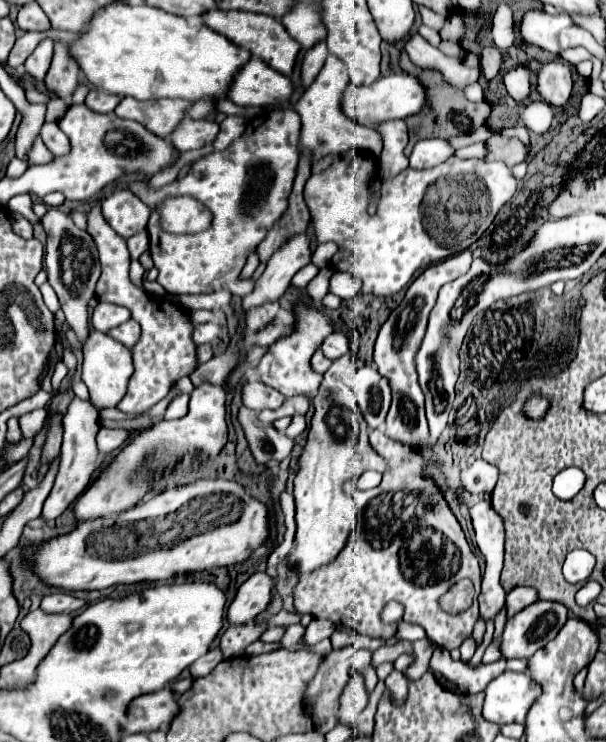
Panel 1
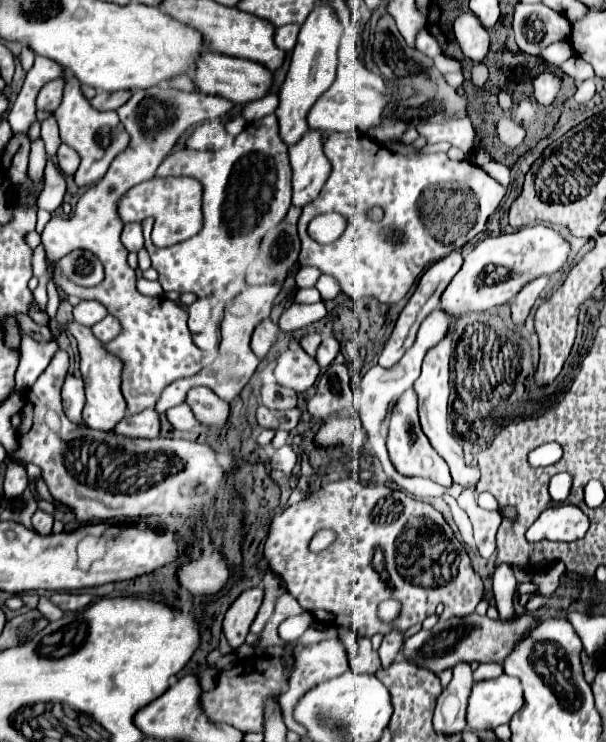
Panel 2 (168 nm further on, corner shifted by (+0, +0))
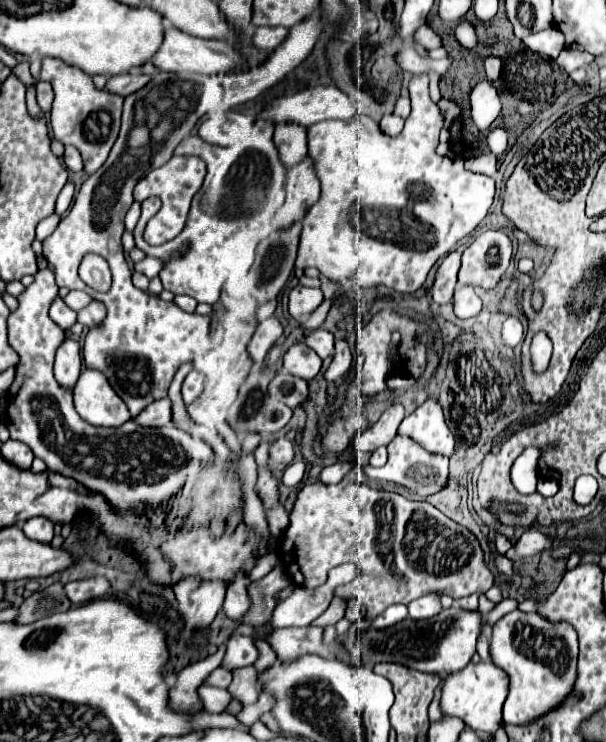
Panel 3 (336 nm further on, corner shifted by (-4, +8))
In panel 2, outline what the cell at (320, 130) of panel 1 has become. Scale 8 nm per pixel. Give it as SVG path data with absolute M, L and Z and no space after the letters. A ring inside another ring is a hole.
M308 130L308 134L288 150L292 164L292 204L296 208L314 202L328 180L330 162L322 152L324 136L324 132Z

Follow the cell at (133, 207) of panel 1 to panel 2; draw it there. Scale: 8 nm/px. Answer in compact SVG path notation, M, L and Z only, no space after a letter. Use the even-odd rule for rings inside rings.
M168 176L168 178L152 178L130 188L120 204L118 204L120 218L128 222L142 222L148 216L156 218L152 242L158 248L166 248L178 244L182 240L192 238L202 228L202 184L188 176Z

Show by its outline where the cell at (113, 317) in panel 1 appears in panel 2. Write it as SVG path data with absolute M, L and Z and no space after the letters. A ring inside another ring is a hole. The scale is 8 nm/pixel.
M82 300L80 304L74 306L72 314L74 314L74 320L76 320L76 322L80 322L80 324L84 324L84 326L92 326L92 324L100 322L108 312L106 312L106 308L104 308L102 304L98 304L98 302Z

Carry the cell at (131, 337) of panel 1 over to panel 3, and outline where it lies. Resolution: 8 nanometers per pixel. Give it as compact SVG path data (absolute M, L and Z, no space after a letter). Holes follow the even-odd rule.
M92 302L82 312L78 312L78 322L84 324L86 328L100 326L104 320L106 320L106 306L102 302Z

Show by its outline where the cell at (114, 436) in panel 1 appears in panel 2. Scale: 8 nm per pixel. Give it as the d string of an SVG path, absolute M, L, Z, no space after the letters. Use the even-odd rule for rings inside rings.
M146 408L138 414L126 416L116 424L114 432L132 438L156 438L160 434L160 416L154 408Z

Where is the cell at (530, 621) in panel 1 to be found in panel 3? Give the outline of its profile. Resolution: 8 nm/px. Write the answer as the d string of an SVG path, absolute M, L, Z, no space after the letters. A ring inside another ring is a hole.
M458 602L452 604L452 608L442 610L440 614L428 618L428 620L412 620L406 618L400 624L394 624L386 630L374 630L370 628L360 640L356 626L350 630L350 636L338 636L334 654L338 660L358 666L378 664L378 662L398 662L408 668L420 670L420 672L458 672L462 670L472 656L476 654L476 644L480 634L484 632L484 614L480 610L464 610Z

